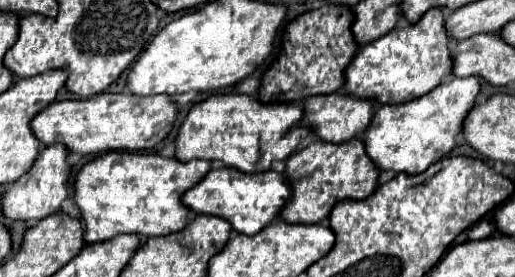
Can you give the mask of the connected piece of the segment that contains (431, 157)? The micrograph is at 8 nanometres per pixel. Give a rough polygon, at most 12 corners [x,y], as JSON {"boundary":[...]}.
{"boundary":[[477,79],[381,105],[363,135],[381,171],[423,173],[455,147]]}

